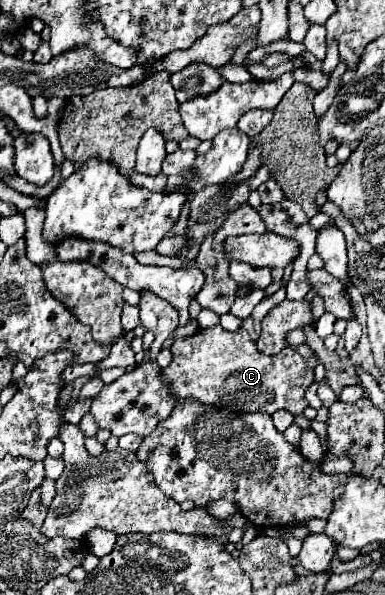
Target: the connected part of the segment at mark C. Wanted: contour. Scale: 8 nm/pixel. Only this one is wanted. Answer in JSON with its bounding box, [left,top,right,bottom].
[162,325,314,415]

